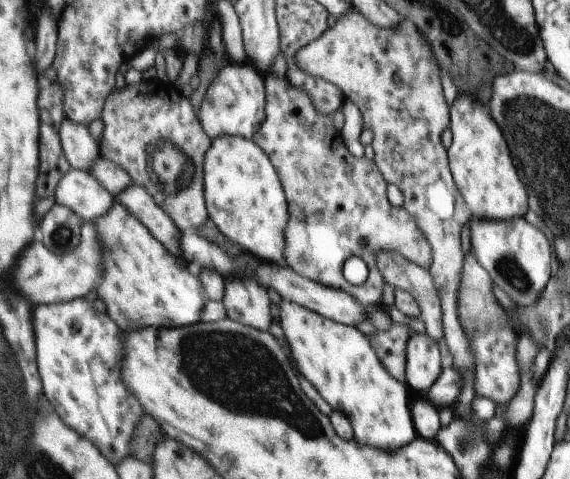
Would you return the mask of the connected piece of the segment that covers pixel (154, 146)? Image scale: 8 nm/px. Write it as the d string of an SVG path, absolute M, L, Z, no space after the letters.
M159 78L151 81L142 79L135 85L125 85L117 91L114 89L105 101L102 120L105 127L99 140L100 156L124 168L134 183L139 183L151 193L155 203L171 217L179 231L196 233L201 225L206 227L209 215L204 197L203 163L212 141L203 133L190 99L183 97L171 82Z

